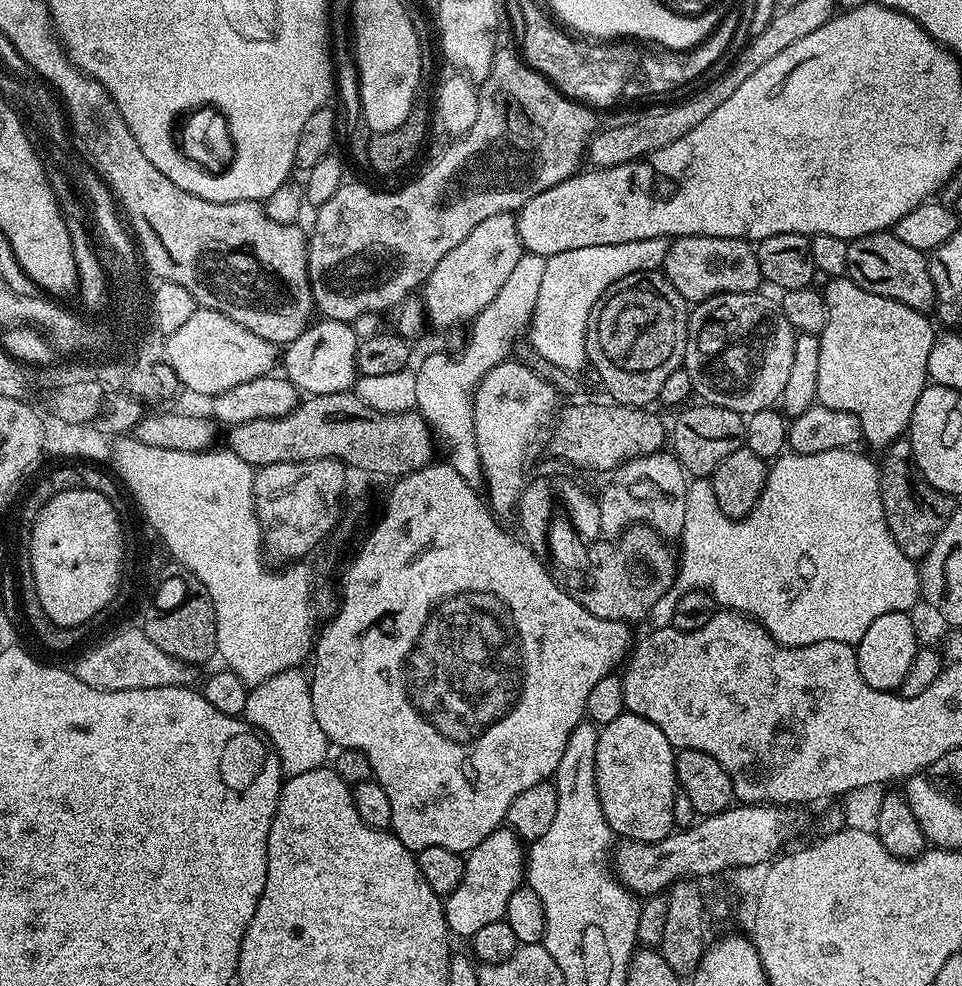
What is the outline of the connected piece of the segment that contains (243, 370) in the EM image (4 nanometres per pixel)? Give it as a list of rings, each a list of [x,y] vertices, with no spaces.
[[[197,307],[194,314],[190,314],[190,319],[181,326],[179,330],[174,330],[165,342],[164,359],[168,361],[177,375],[179,383],[189,388],[192,392],[197,392],[200,396],[211,398],[222,394],[226,390],[234,390],[234,386],[242,386],[242,382],[250,382],[254,378],[262,378],[273,371],[272,368],[278,364],[277,345],[266,342],[266,338],[258,338],[250,330],[238,326],[226,314],[218,310]]]

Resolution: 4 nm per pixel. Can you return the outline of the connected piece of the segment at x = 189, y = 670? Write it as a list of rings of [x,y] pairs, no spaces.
[[[139,627],[128,628],[117,636],[101,642],[97,648],[92,648],[80,661],[74,665],[76,677],[86,686],[94,686],[94,690],[138,690],[139,688],[165,688],[174,686],[182,688],[197,683],[197,669],[191,664],[183,664],[176,660],[166,650],[158,650],[154,642]]]

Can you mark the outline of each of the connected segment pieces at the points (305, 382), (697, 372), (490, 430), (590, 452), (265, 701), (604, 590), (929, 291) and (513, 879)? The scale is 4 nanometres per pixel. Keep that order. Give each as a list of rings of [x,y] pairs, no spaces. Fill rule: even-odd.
[[[317,319],[315,323],[305,328],[295,342],[283,349],[283,375],[300,389],[301,393],[308,396],[349,391],[358,379],[356,370],[358,335],[356,336],[356,332],[352,328],[355,327],[343,320]]]
[[[759,291],[719,292],[717,296],[699,301],[691,309],[682,367],[689,372],[693,393],[703,403],[747,414],[773,407],[779,401],[782,390],[786,390],[786,377],[794,362],[797,333],[780,313],[777,301],[760,295]]]
[[[515,358],[504,360],[490,369],[472,393],[474,434],[484,467],[486,503],[493,516],[511,517],[517,511],[520,495],[529,479],[528,451],[539,444],[541,447],[546,429],[558,412],[556,398],[557,388],[550,381],[539,371],[536,373],[534,369],[519,364]]]
[[[615,402],[608,404],[572,404],[565,412],[563,409],[559,413],[558,423],[547,437],[546,448],[548,444],[550,451],[576,468],[611,473],[626,460],[654,454],[665,447],[666,424],[654,413],[648,412],[652,410]]]
[[[288,669],[272,675],[265,682],[253,685],[246,698],[246,710],[243,719],[251,724],[272,745],[279,758],[281,771],[287,776],[297,776],[307,770],[321,767],[326,761],[330,741],[325,736],[325,731],[318,724],[314,715],[311,685],[309,679],[299,673],[299,669]]]
[[[643,526],[625,528],[615,542],[597,543],[595,545],[595,548],[597,547],[596,554],[594,550],[594,561],[598,566],[596,600],[593,604],[585,606],[585,609],[590,610],[590,614],[594,614],[603,620],[620,620],[623,624],[629,626],[635,625],[635,620],[647,621],[654,602],[658,598],[662,598],[662,594],[673,591],[676,583],[678,556],[673,545],[671,548],[668,544],[671,543],[665,537],[659,536],[653,528]]]
[[[891,231],[875,232],[851,241],[846,254],[846,266],[847,279],[862,286],[862,290],[882,294],[882,298],[897,300],[925,314],[931,313],[936,307],[936,291],[930,278],[928,256],[914,250],[914,246],[906,246],[906,242],[898,242]]]
[[[501,826],[490,833],[478,846],[467,853],[464,873],[458,890],[444,900],[444,917],[453,937],[470,938],[489,922],[503,920],[506,902],[510,894],[518,890],[526,880],[526,848],[520,837]]]

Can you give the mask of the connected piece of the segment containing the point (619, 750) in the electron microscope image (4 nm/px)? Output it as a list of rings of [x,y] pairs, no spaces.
[[[625,711],[600,728],[596,751],[596,789],[606,822],[617,837],[653,844],[674,831],[676,752],[672,744],[646,718]]]

